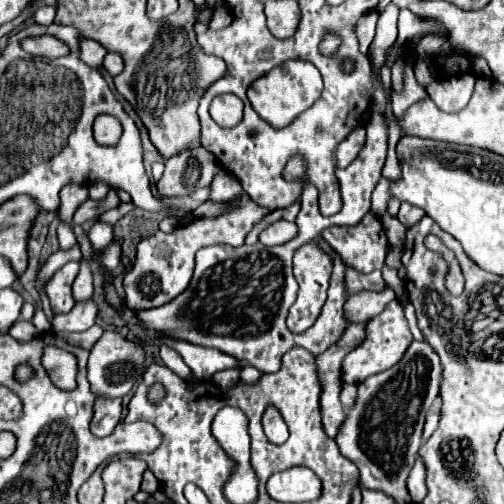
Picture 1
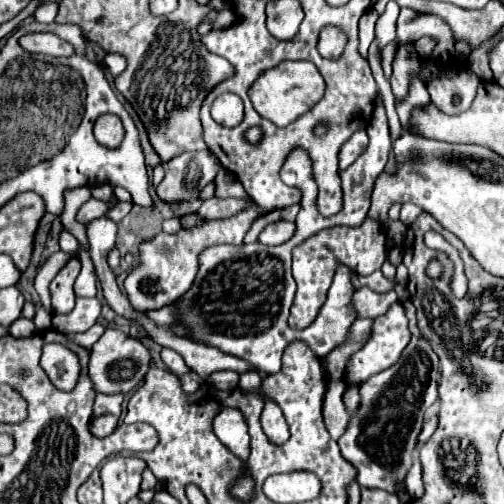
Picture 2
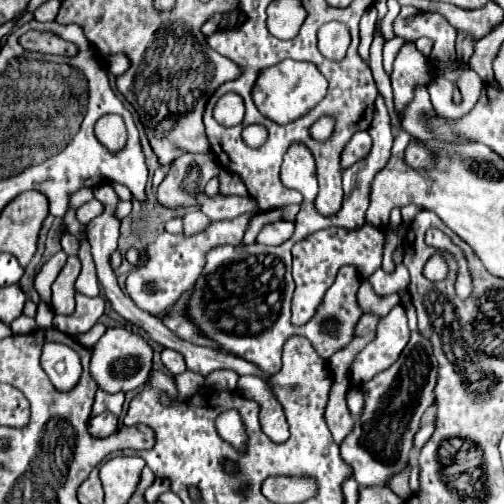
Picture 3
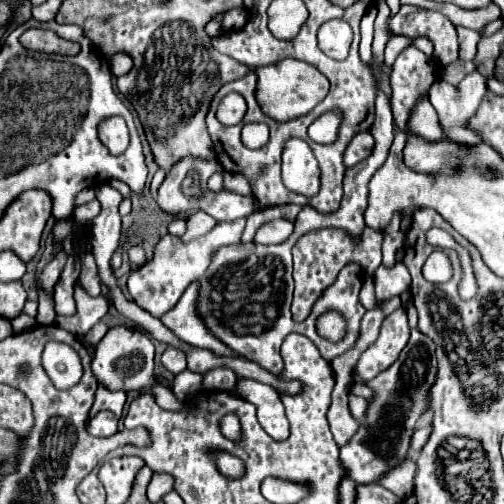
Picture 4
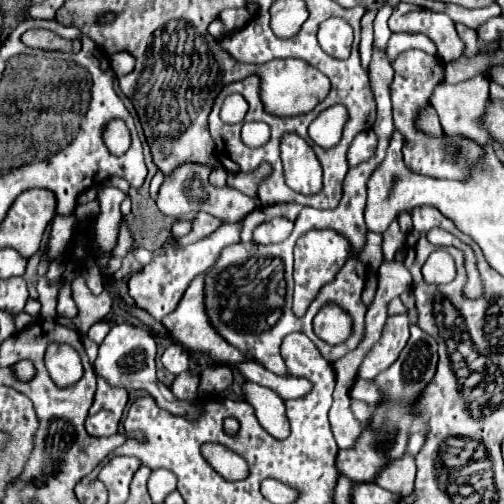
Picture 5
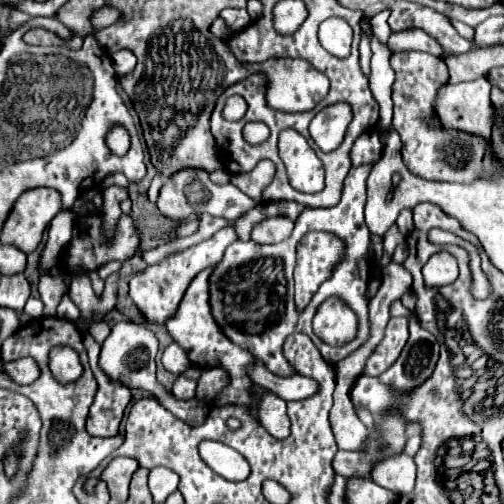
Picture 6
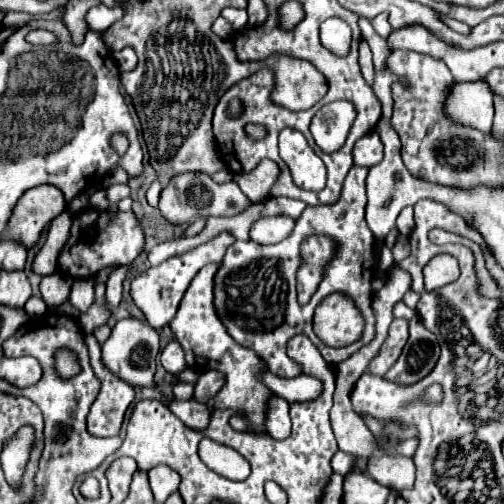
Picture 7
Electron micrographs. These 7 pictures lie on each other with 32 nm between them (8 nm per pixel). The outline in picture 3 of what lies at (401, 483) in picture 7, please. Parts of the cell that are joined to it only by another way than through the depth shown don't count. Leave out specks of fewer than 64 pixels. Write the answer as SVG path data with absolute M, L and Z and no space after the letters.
M406 468L402 474L396 474L392 480L390 480L390 490L394 494L398 494L402 500L410 498L410 488L408 488L408 474L410 474L410 468Z

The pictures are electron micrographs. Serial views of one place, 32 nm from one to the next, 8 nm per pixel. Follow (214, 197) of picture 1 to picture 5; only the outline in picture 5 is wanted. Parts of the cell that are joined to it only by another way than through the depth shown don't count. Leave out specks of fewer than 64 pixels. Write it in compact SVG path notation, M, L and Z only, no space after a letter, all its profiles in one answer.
M262 166L256 174L250 174L250 176L246 176L246 174L228 174L226 186L232 186L238 192L244 192L244 194L256 198L256 188L260 184L260 178L266 176L266 174L268 174L268 166Z

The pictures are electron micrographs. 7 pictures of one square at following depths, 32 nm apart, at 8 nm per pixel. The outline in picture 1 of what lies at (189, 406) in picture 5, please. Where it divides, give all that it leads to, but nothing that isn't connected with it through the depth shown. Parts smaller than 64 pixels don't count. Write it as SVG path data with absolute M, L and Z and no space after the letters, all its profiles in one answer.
M106 330L102 338L94 344L88 358L88 382L92 394L98 398L122 398L126 396L138 376L138 366L144 366L144 352L138 344L124 340L118 332Z

